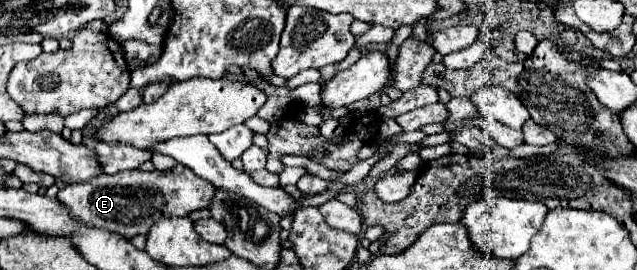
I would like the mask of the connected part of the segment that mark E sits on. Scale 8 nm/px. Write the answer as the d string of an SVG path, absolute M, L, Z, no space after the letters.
M177 164L169 172L143 172L137 168L113 176L99 174L91 178L91 182L67 184L59 190L57 198L71 210L75 218L91 226L121 234L129 240L137 234L147 234L159 218L187 216L193 210L207 208L213 194L215 186L211 186L211 182L199 178L195 172L187 170L187 166Z

